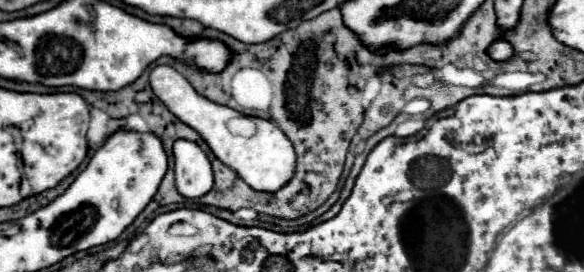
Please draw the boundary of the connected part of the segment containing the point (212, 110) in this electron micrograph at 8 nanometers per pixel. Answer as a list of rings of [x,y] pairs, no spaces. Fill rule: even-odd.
[[[156,65],[150,71],[150,87],[156,93],[156,97],[168,107],[168,111],[174,113],[182,123],[192,127],[196,133],[200,133],[200,137],[208,143],[212,153],[224,165],[234,169],[240,175],[240,179],[244,179],[254,191],[274,193],[292,179],[294,169],[296,169],[294,147],[274,121],[252,117],[252,121],[256,123],[256,133],[252,137],[232,135],[228,131],[226,123],[228,123],[228,119],[232,119],[236,115],[236,111],[226,105],[212,103],[210,99],[204,99],[202,95],[196,95],[194,87],[170,65]]]

